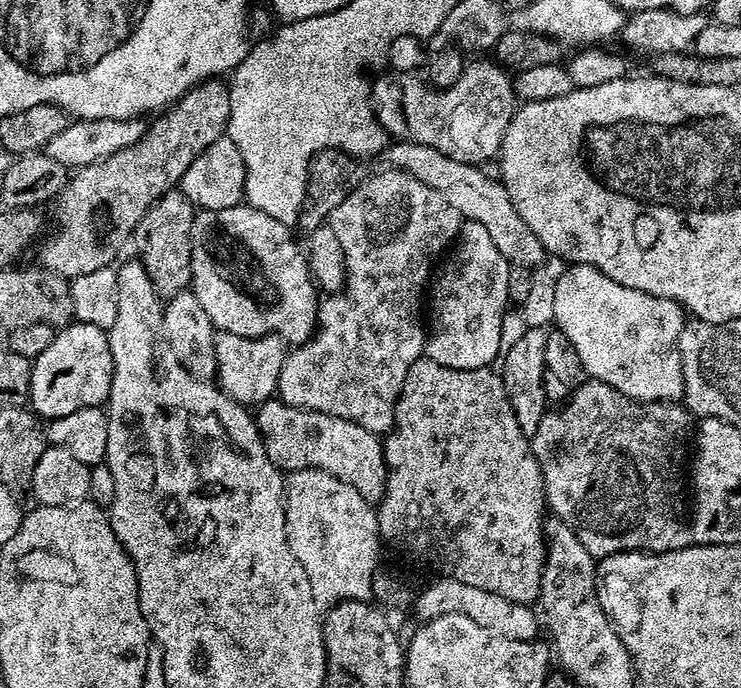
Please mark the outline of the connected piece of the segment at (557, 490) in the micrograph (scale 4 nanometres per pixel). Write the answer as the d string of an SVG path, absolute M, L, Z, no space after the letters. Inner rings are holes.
M589 379L583 386L571 393L568 405L561 412L545 411L536 435L531 437L532 452L538 458L540 469L544 475L544 490L547 505L557 517L571 524L578 542L586 546L590 555L597 558L603 556L620 556L623 552L652 552L653 557L683 552L693 543L692 526L690 523L690 500L686 495L686 461L690 456L690 416L683 407L672 404L643 405L623 396L614 386L606 386L601 380Z

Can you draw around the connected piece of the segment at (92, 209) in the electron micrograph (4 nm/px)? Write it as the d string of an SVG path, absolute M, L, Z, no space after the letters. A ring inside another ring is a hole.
M213 78L197 84L163 113L164 120L135 148L117 152L87 173L84 193L69 206L60 229L39 245L45 273L71 282L117 263L120 247L140 223L139 228L145 223L153 205L179 185L206 146L225 139L228 119L233 119L234 113L229 85L220 83L224 82Z

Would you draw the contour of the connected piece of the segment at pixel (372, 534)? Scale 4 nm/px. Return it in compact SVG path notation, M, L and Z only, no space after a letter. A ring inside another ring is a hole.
M313 468L287 477L284 505L288 545L302 570L306 570L306 578L310 578L317 604L371 601L382 545L377 509L346 482Z

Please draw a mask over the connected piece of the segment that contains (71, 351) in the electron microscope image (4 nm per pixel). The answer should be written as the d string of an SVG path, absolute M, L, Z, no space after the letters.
M73 322L59 329L46 351L32 361L28 395L31 411L51 422L83 408L100 408L111 394L113 374L107 331Z

